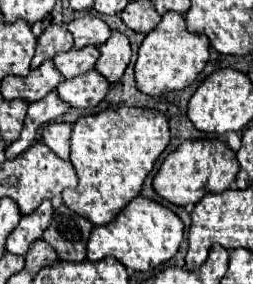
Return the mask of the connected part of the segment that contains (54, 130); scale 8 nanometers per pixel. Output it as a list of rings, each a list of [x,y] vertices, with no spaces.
[[[52,123],[42,131],[44,143],[60,159],[68,159],[68,155],[70,155],[70,135],[72,135],[72,125],[68,125],[68,123]]]

